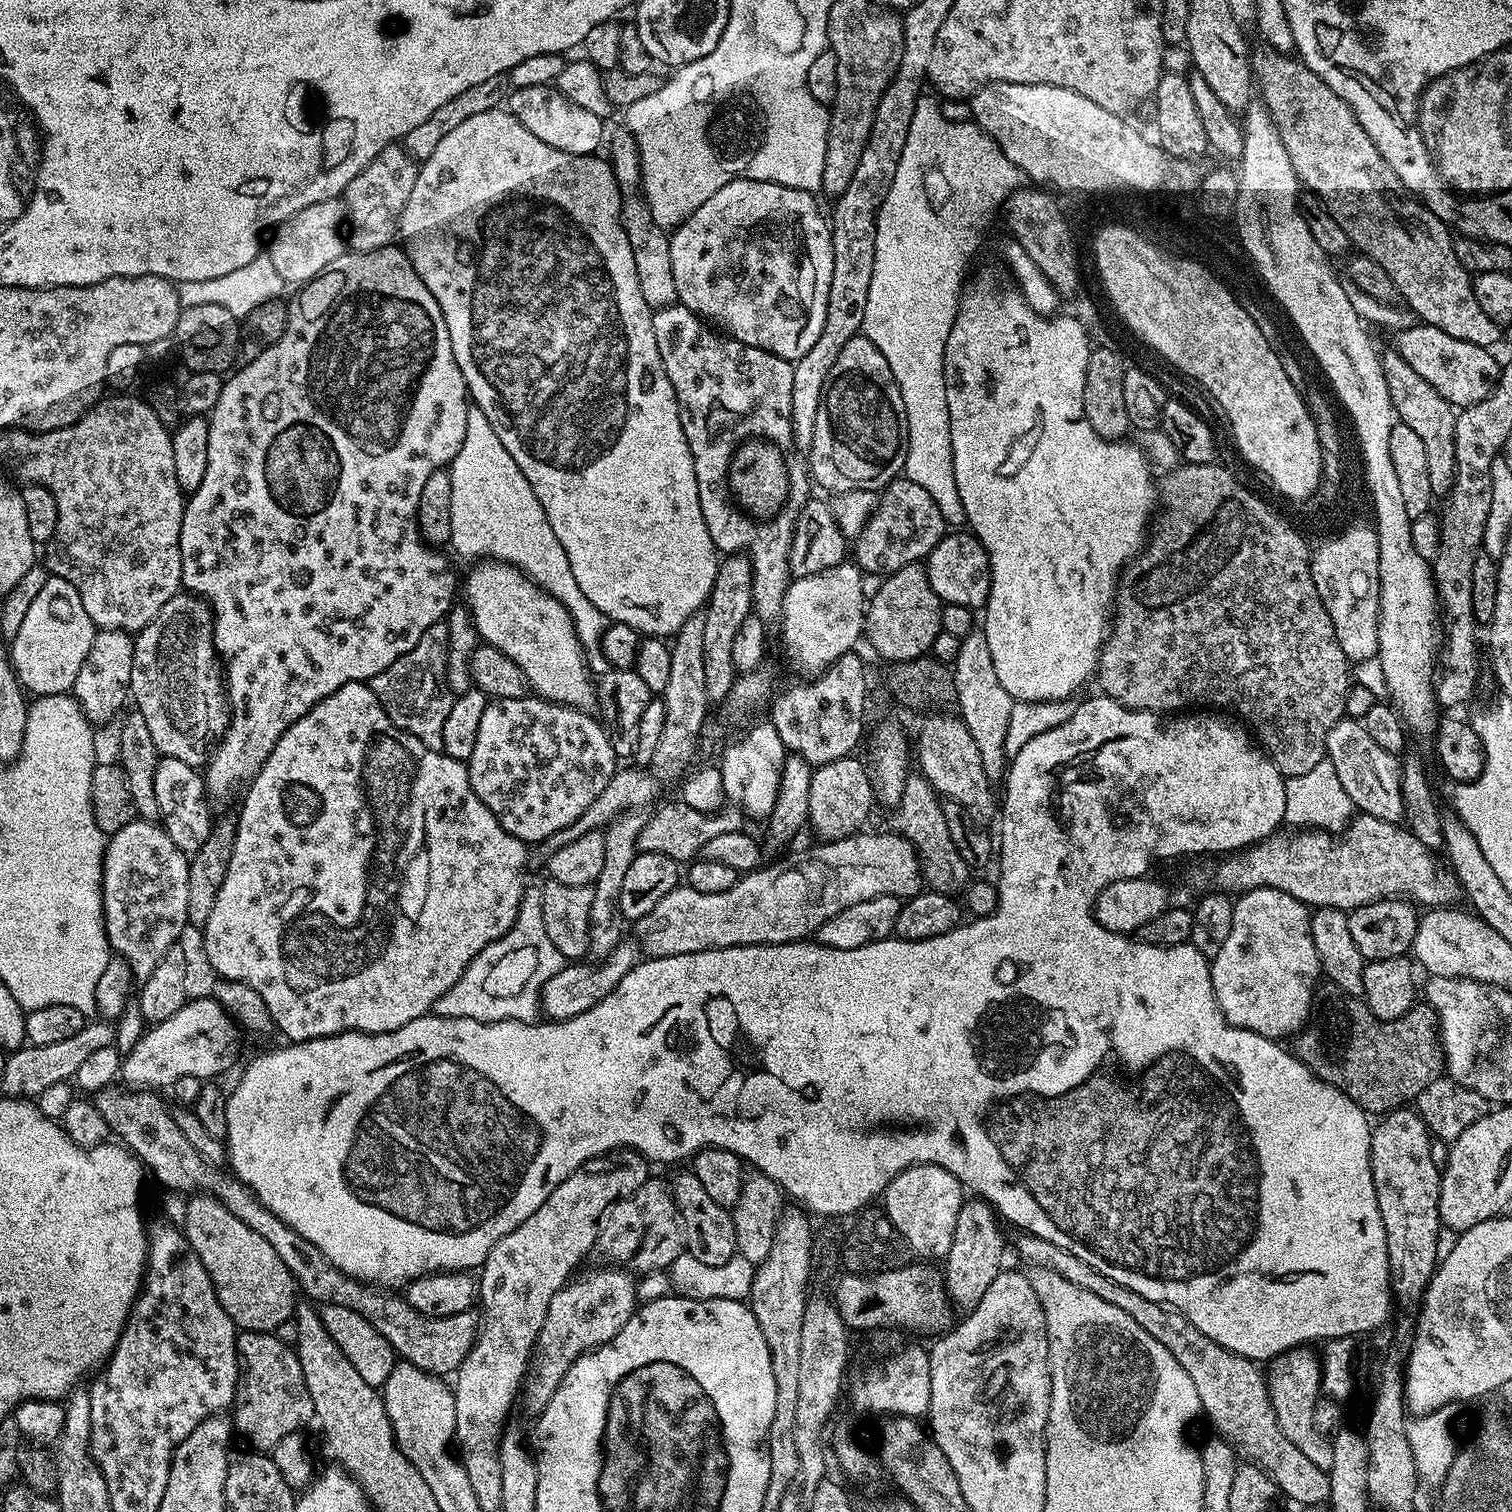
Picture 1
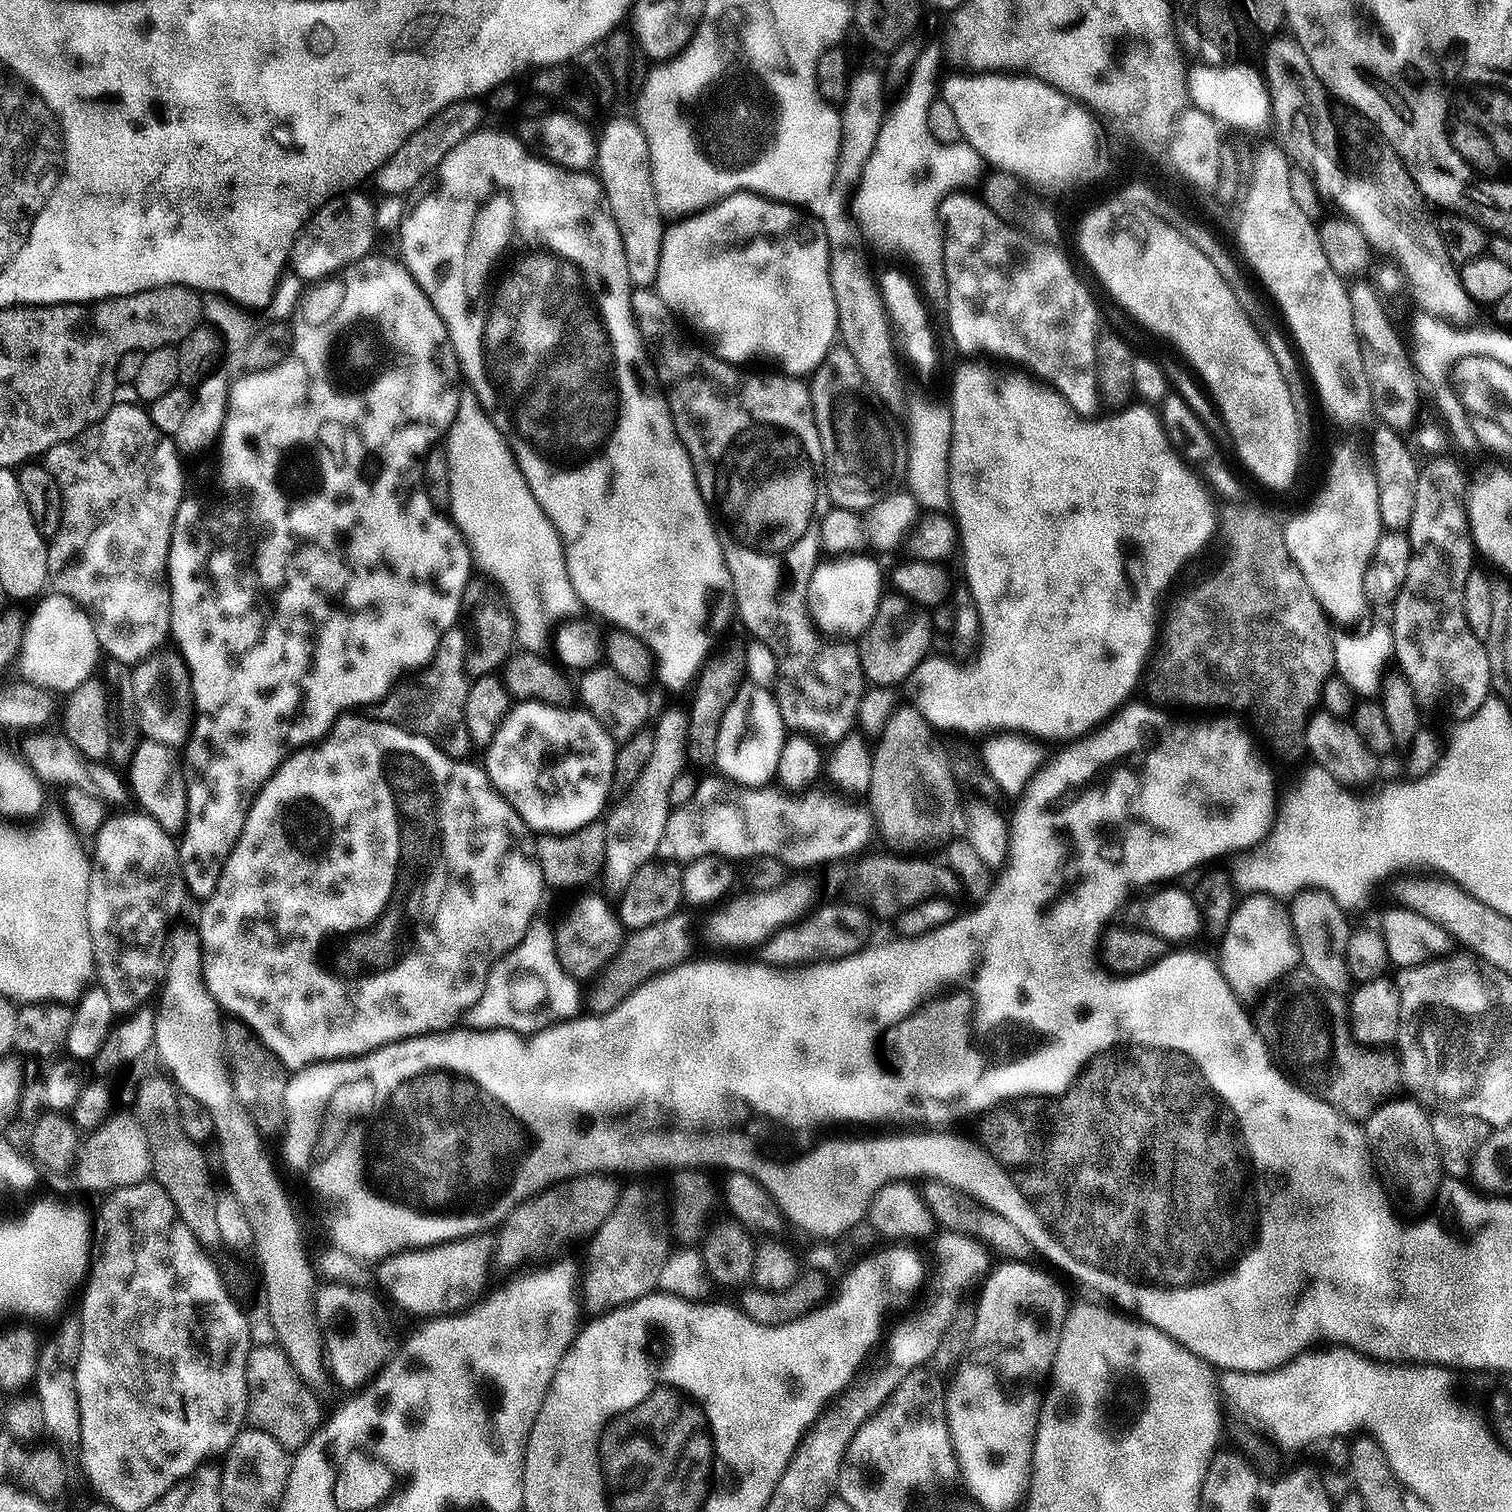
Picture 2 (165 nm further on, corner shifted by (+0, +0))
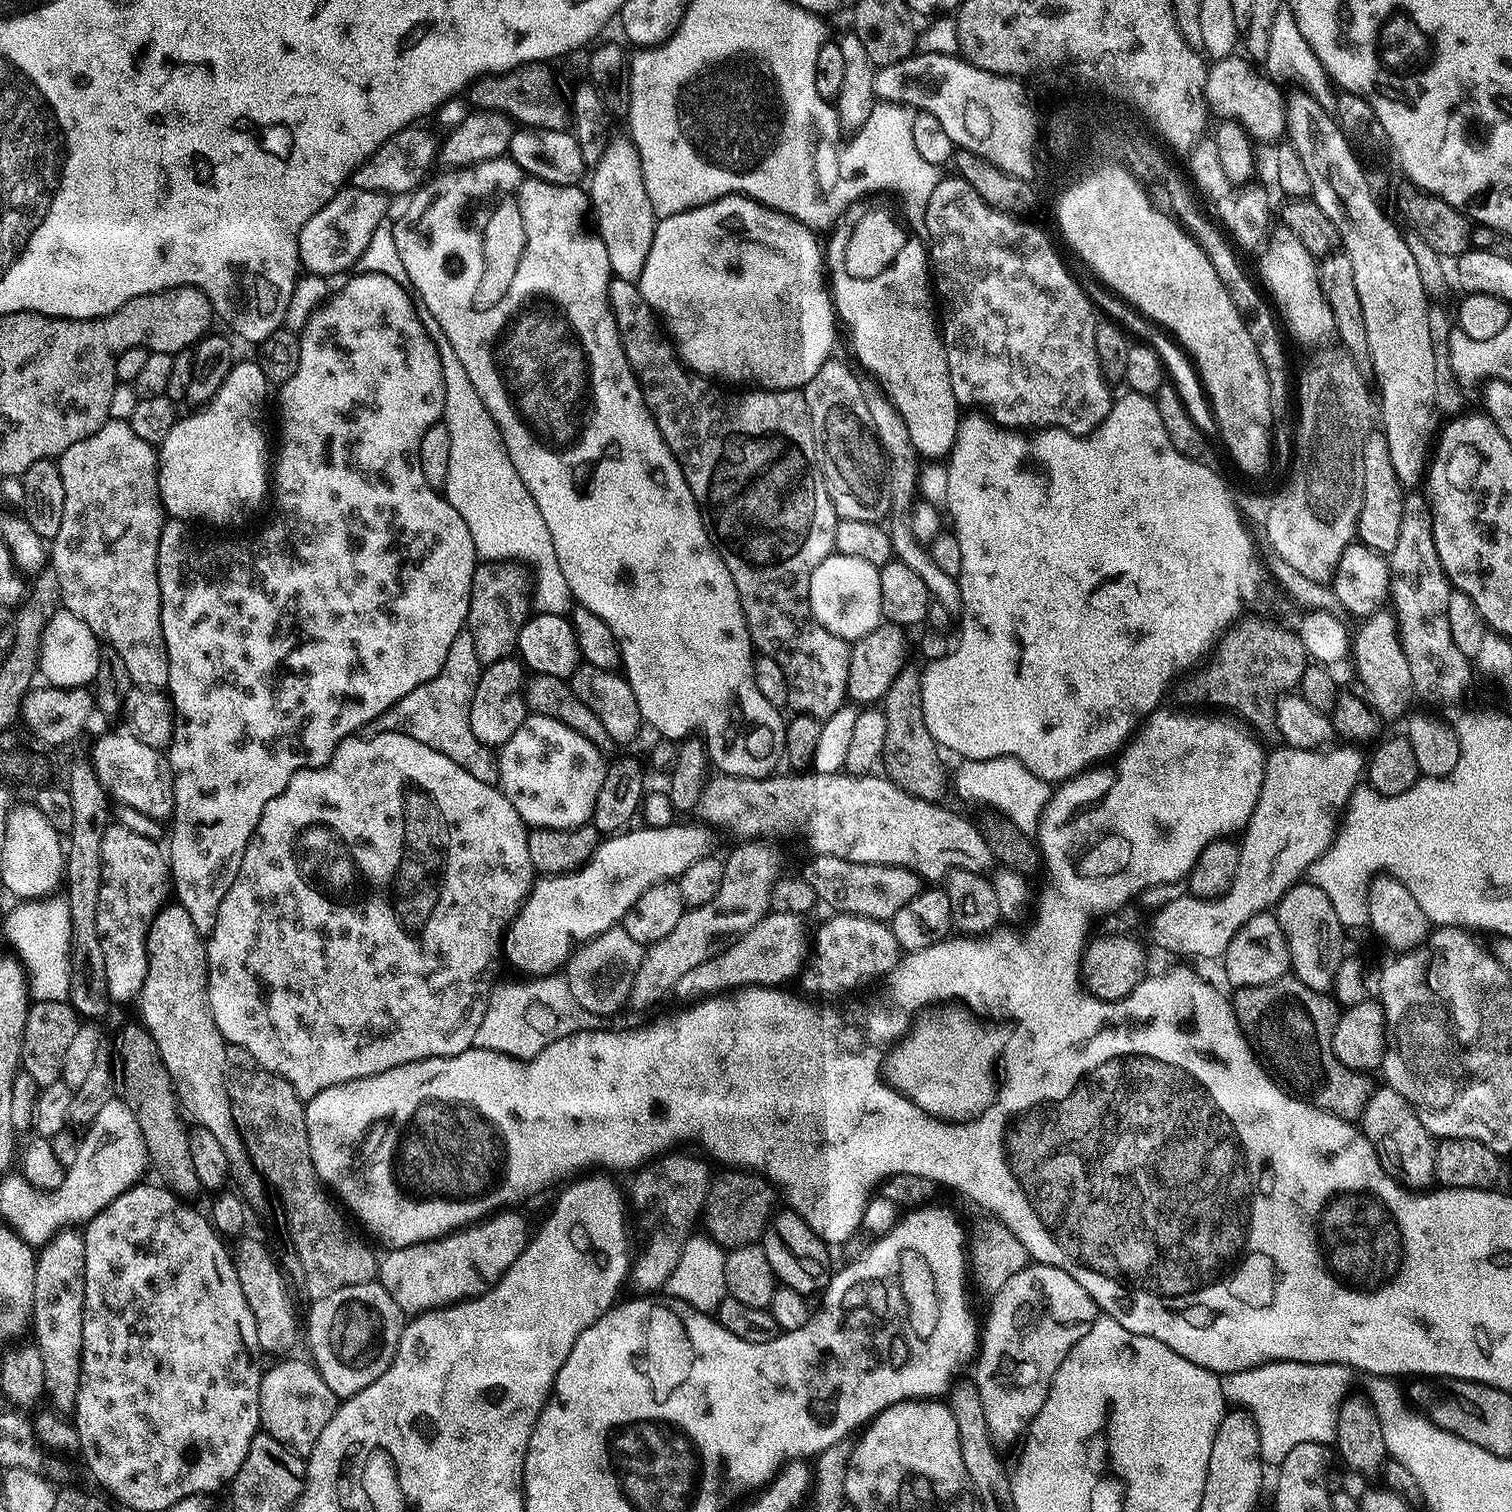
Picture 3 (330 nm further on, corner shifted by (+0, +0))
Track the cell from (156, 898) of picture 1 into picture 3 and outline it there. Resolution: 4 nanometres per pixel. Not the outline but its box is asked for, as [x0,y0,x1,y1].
[97,822,170,1003]

